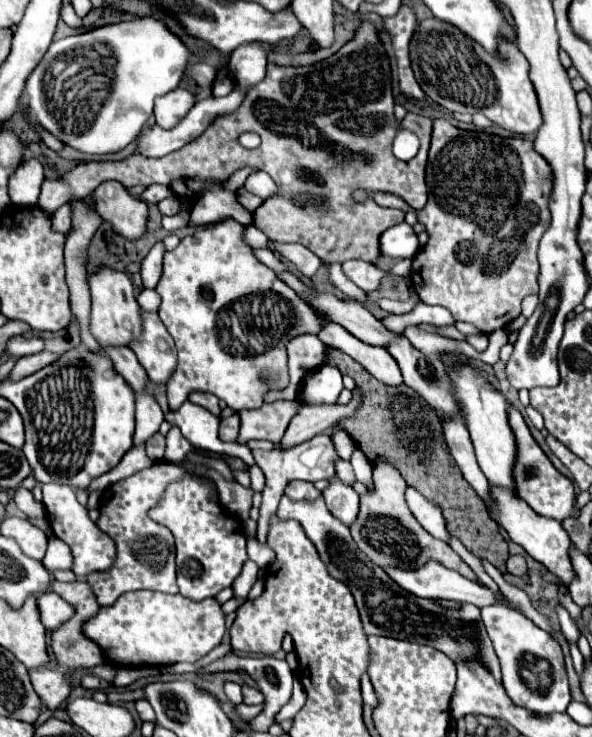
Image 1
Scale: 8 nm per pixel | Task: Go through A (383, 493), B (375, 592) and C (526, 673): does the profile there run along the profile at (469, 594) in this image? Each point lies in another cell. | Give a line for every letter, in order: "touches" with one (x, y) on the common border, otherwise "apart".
A: touches (436, 561)
B: touches (404, 588)
C: touches (501, 604)

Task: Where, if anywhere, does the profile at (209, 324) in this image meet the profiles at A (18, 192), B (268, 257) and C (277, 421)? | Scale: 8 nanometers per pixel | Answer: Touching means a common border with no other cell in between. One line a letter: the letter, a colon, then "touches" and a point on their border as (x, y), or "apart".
A: apart
B: touches (262, 262)
C: touches (251, 408)

